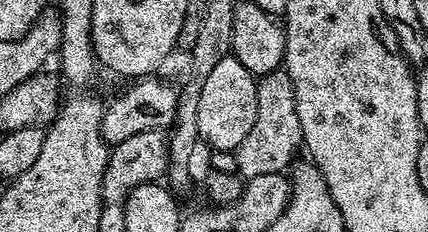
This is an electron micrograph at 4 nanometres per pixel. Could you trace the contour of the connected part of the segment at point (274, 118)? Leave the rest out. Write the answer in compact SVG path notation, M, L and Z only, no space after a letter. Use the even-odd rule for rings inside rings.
M280 67L271 73L258 78L257 81L257 119L253 119L253 128L245 139L234 149L237 159L238 174L244 179L250 179L257 175L273 175L288 170L296 160L297 154L303 145L303 132L301 131L301 119L297 119L297 99L293 91L293 79L289 79L287 70Z

